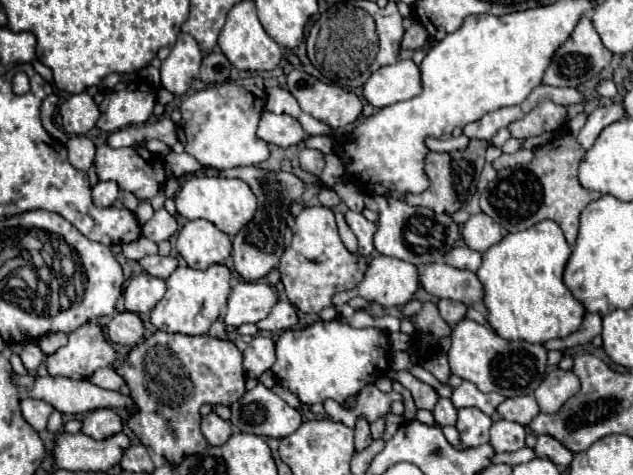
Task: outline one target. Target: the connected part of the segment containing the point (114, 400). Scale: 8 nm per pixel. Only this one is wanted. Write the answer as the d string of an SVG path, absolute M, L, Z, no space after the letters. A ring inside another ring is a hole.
M66 376L36 378L34 380L34 386L28 390L28 398L44 400L54 410L58 410L60 414L66 414L66 416L88 414L90 410L96 410L96 408L118 408L118 410L128 410L128 412L134 412L136 410L136 404L134 404L134 400L128 394L120 394L116 390L100 388L100 386L92 384L90 380L74 380L74 378L66 378Z

